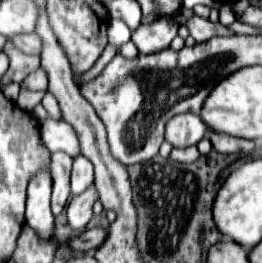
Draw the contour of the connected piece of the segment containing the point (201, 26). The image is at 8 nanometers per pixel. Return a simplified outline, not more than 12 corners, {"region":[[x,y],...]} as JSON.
{"region":[[193,17],[187,21],[197,43],[215,35],[235,35],[221,23]]}

